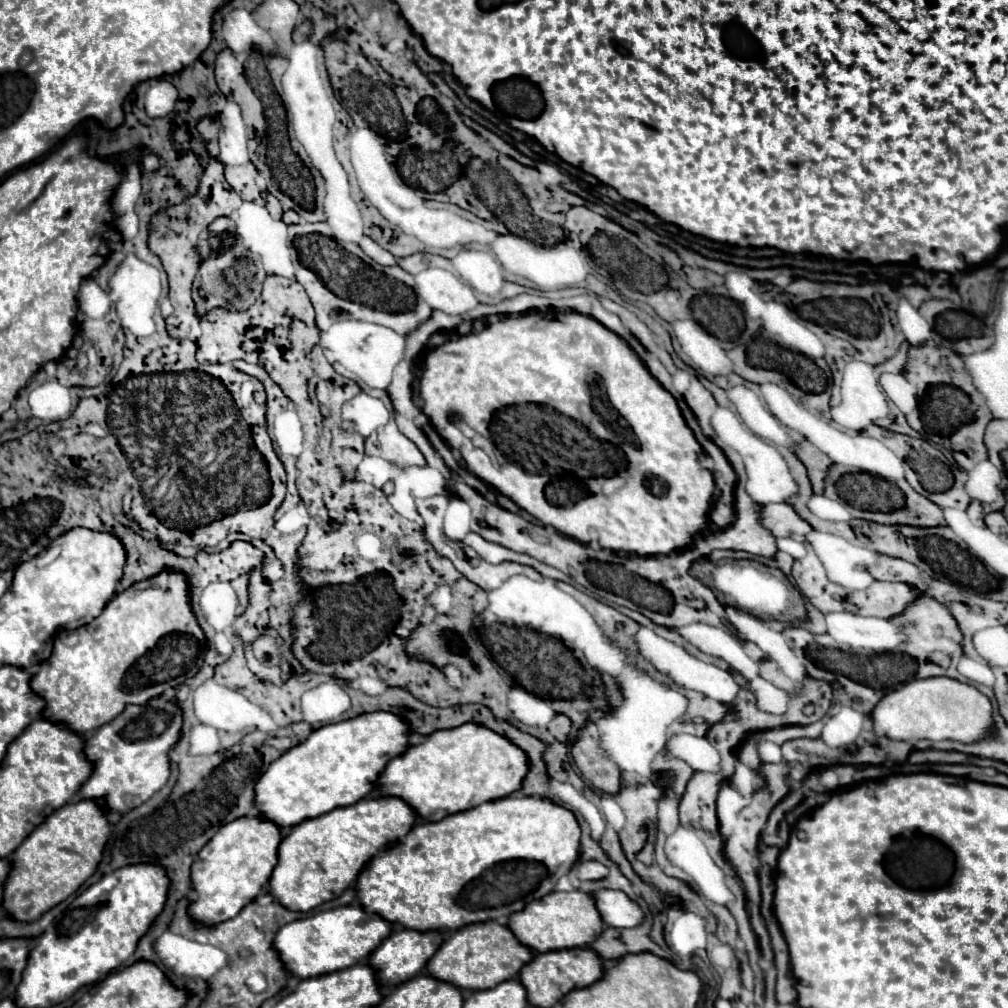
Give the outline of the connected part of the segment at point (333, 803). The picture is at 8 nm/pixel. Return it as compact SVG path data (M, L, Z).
M372 712L370 716L322 726L314 730L306 742L276 758L258 778L254 784L258 816L280 828L290 828L332 812L338 806L352 806L374 790L374 784L388 760L400 756L406 746L406 724L402 724L398 716L390 716L390 712Z

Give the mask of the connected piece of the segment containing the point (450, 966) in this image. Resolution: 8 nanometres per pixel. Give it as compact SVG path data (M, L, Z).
M482 922L452 932L436 950L436 954L428 960L426 972L428 976L448 982L460 990L488 990L500 982L516 978L520 968L530 960L530 948L520 944L508 926L496 922Z

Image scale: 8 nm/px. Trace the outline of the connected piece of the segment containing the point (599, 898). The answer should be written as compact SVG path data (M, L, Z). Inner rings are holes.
M622 890L592 892L598 914L604 924L614 928L632 928L642 922L642 910Z

